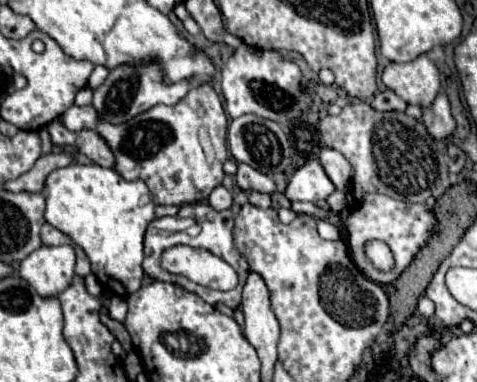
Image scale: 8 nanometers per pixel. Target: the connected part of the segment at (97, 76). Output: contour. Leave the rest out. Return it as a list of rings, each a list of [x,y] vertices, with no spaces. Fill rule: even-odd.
[[[97,65],[95,69],[93,69],[93,73],[91,73],[91,77],[89,77],[89,87],[93,89],[93,87],[99,87],[103,81],[105,81],[105,75],[109,73],[109,69],[107,67],[103,67],[103,65]]]

